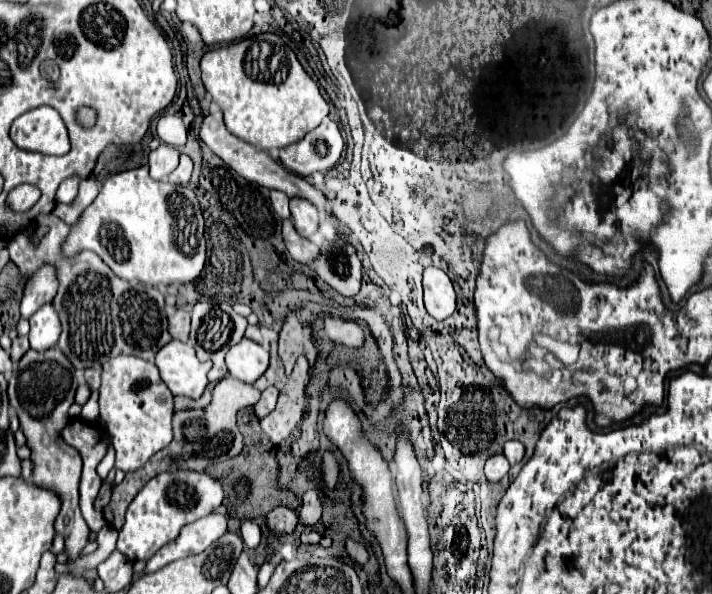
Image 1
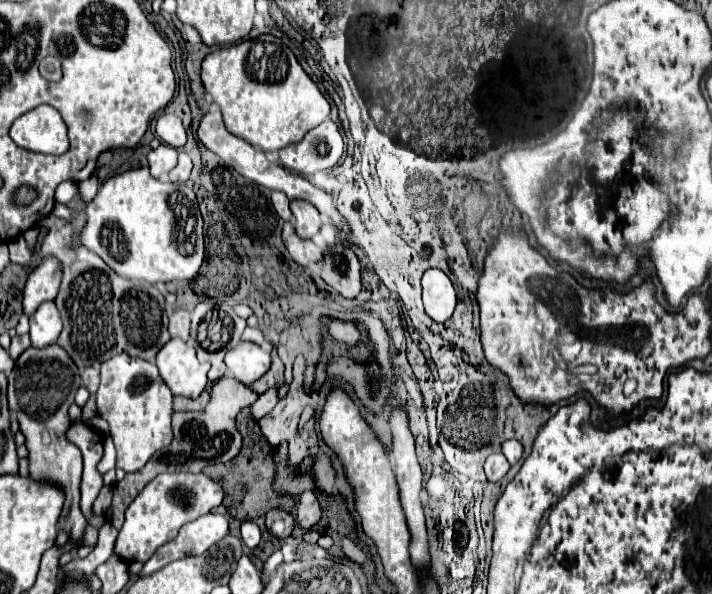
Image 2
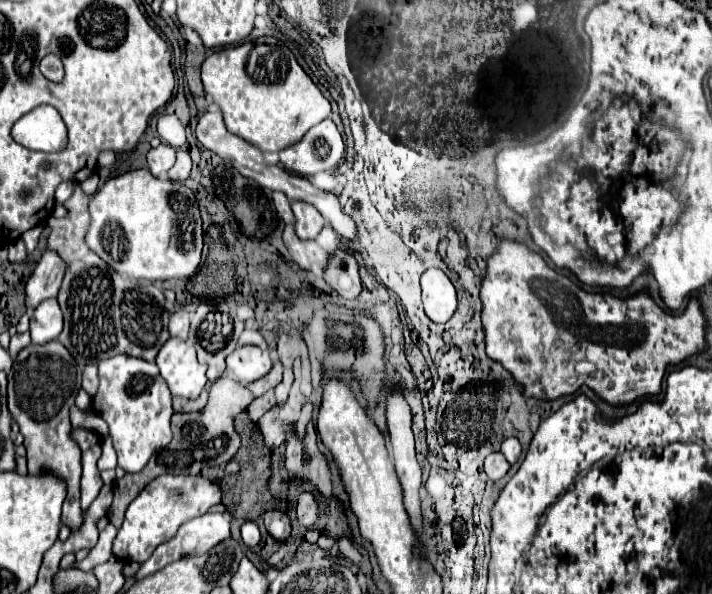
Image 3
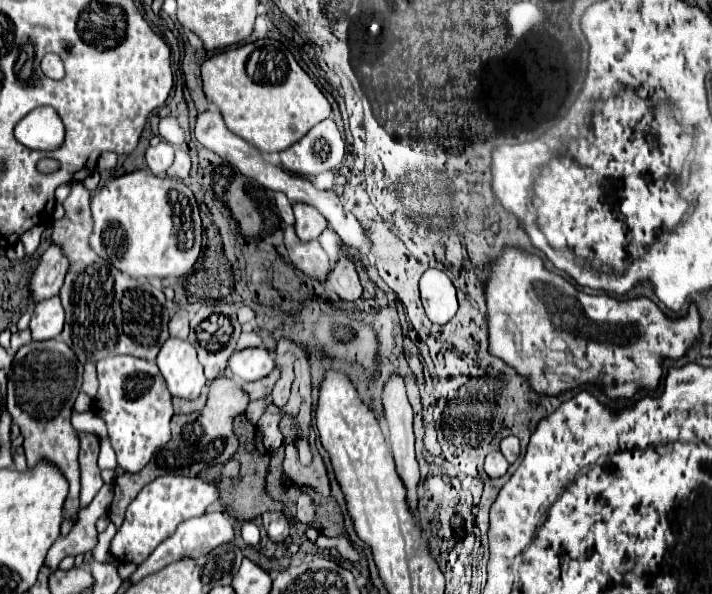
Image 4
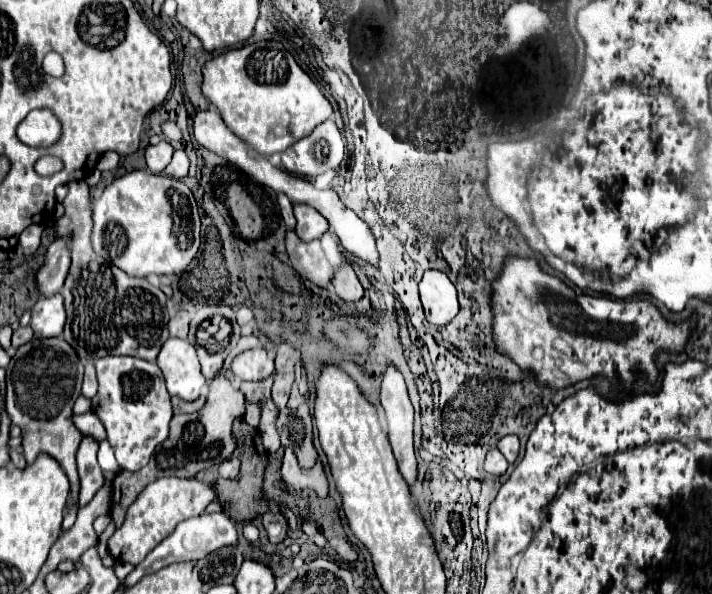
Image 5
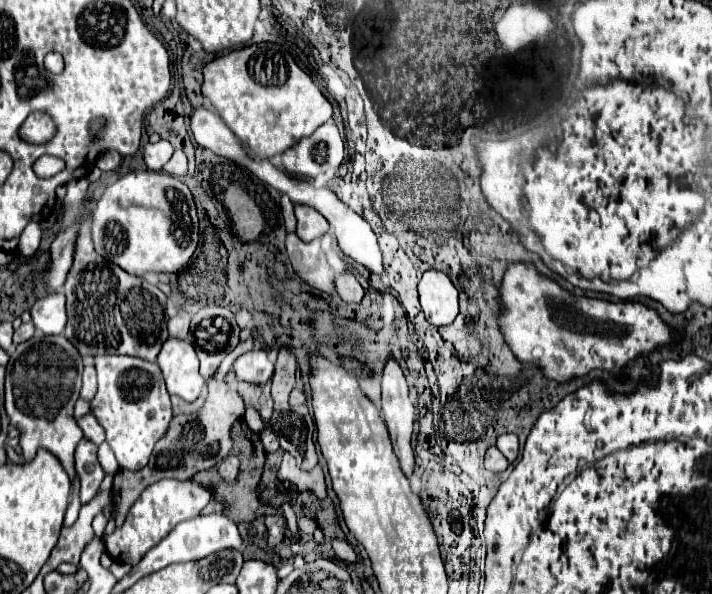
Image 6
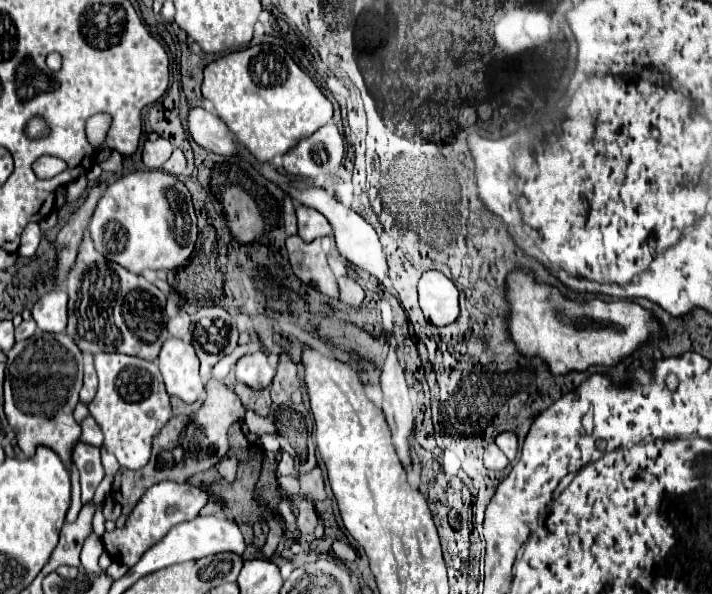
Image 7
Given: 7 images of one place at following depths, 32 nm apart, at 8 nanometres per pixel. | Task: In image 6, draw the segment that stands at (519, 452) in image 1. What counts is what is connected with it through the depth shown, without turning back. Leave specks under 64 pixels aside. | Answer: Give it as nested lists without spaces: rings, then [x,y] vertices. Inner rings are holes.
[[[504,434],[496,442],[498,450],[508,458],[508,462],[514,462],[518,456],[518,436],[516,434]]]

